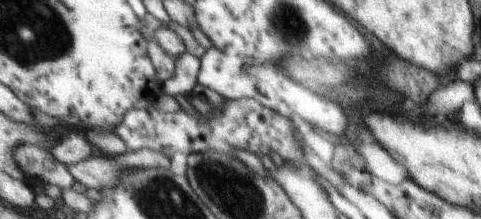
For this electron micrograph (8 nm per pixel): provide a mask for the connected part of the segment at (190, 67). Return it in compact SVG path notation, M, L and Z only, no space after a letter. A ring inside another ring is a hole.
M187 52L175 59L175 71L172 78L163 81L163 93L170 96L188 96L197 85L197 74L201 60Z

